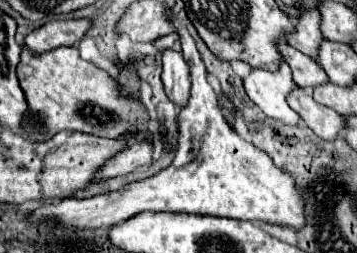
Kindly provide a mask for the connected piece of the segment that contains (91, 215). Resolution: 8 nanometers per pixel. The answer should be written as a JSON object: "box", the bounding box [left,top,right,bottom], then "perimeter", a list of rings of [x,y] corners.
{"box":[27,17,303,231],"perimeter":[[[171,17],[181,35],[183,57],[191,69],[191,91],[187,105],[179,111],[179,149],[173,163],[157,175],[133,181],[115,193],[95,195],[89,199],[69,197],[61,199],[57,205],[39,207],[27,219],[31,225],[41,223],[43,219],[51,219],[65,231],[77,231],[111,227],[143,211],[181,211],[249,221],[259,219],[293,229],[303,227],[303,199],[295,189],[293,179],[277,169],[265,151],[245,141],[227,123],[219,107],[219,99],[213,87],[207,83],[207,69],[201,61],[195,41],[177,21],[177,17]]]}

